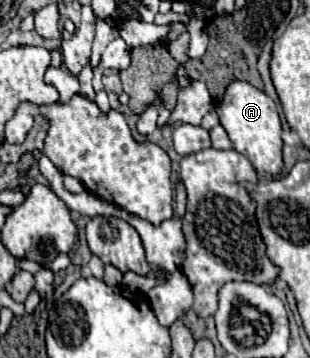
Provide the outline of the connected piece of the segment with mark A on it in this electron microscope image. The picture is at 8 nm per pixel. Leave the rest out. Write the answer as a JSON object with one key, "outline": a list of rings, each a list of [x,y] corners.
{"outline":[[[234,81],[228,85],[224,99],[216,107],[220,125],[226,129],[234,149],[242,153],[258,171],[266,171],[272,177],[282,173],[282,123],[276,103],[260,89],[246,81]]]}

